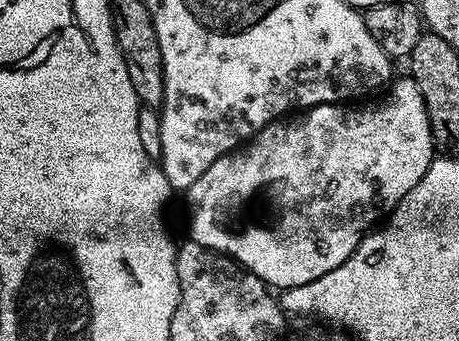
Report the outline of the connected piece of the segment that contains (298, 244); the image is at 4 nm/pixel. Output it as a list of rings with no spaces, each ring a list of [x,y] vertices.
[[[409,76],[400,78],[385,91],[387,94],[383,102],[374,102],[371,106],[362,106],[366,104],[311,106],[309,110],[299,113],[297,116],[269,122],[249,142],[220,156],[211,164],[208,172],[204,172],[204,176],[200,176],[200,180],[196,180],[196,184],[192,184],[184,191],[186,218],[190,221],[189,237],[193,241],[204,244],[204,248],[212,248],[216,252],[228,255],[229,258],[240,263],[245,270],[251,270],[261,282],[265,282],[267,286],[278,292],[296,288],[300,284],[312,284],[312,280],[320,280],[320,276],[324,276],[324,272],[332,272],[332,268],[340,268],[340,264],[344,264],[344,260],[348,260],[348,256],[352,256],[358,243],[398,207],[400,200],[404,200],[404,196],[408,196],[408,192],[412,192],[412,188],[416,188],[416,184],[420,184],[420,176],[424,176],[424,172],[428,172],[428,168],[434,163],[436,157],[436,147],[424,104],[424,96],[420,96],[420,88],[416,88],[413,78]]]

